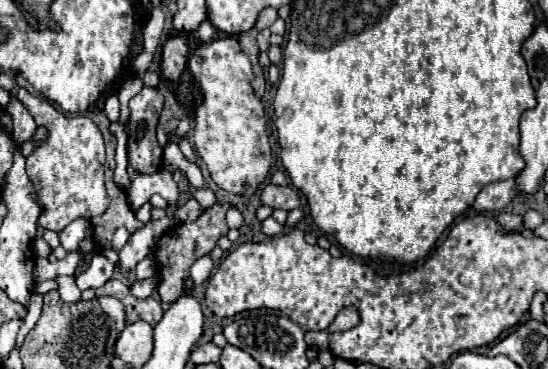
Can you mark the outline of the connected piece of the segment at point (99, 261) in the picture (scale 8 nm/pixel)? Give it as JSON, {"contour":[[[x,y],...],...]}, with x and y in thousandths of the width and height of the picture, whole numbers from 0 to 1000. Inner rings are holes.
{"contour":[[[172,683],[161,732],[139,748],[139,770],[146,786],[182,780],[204,748],[204,737],[208,737],[208,715],[186,683]]]}

